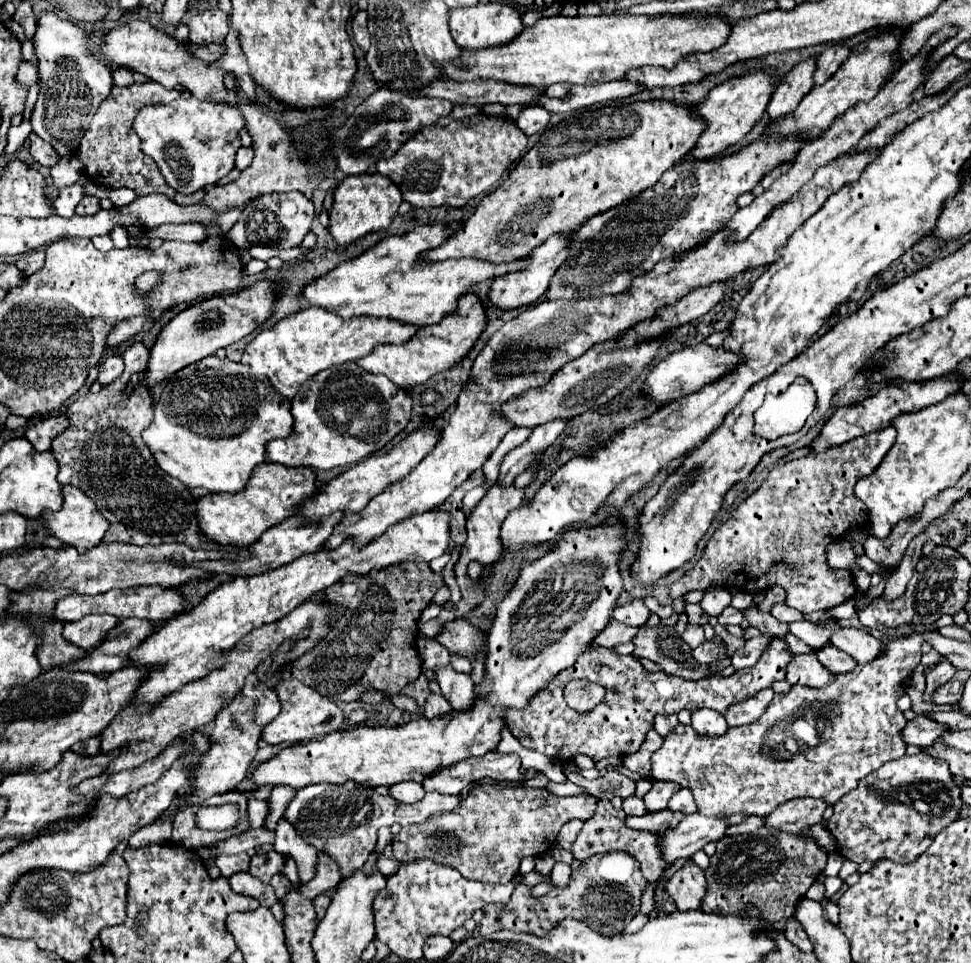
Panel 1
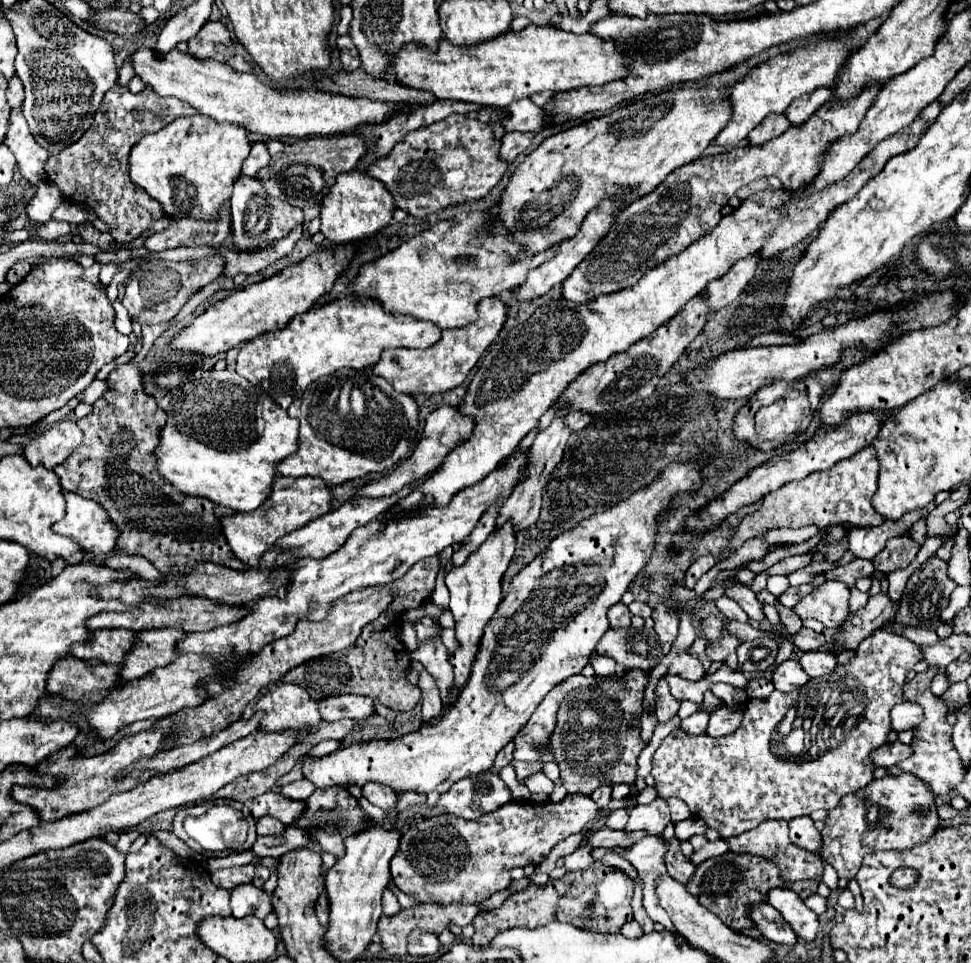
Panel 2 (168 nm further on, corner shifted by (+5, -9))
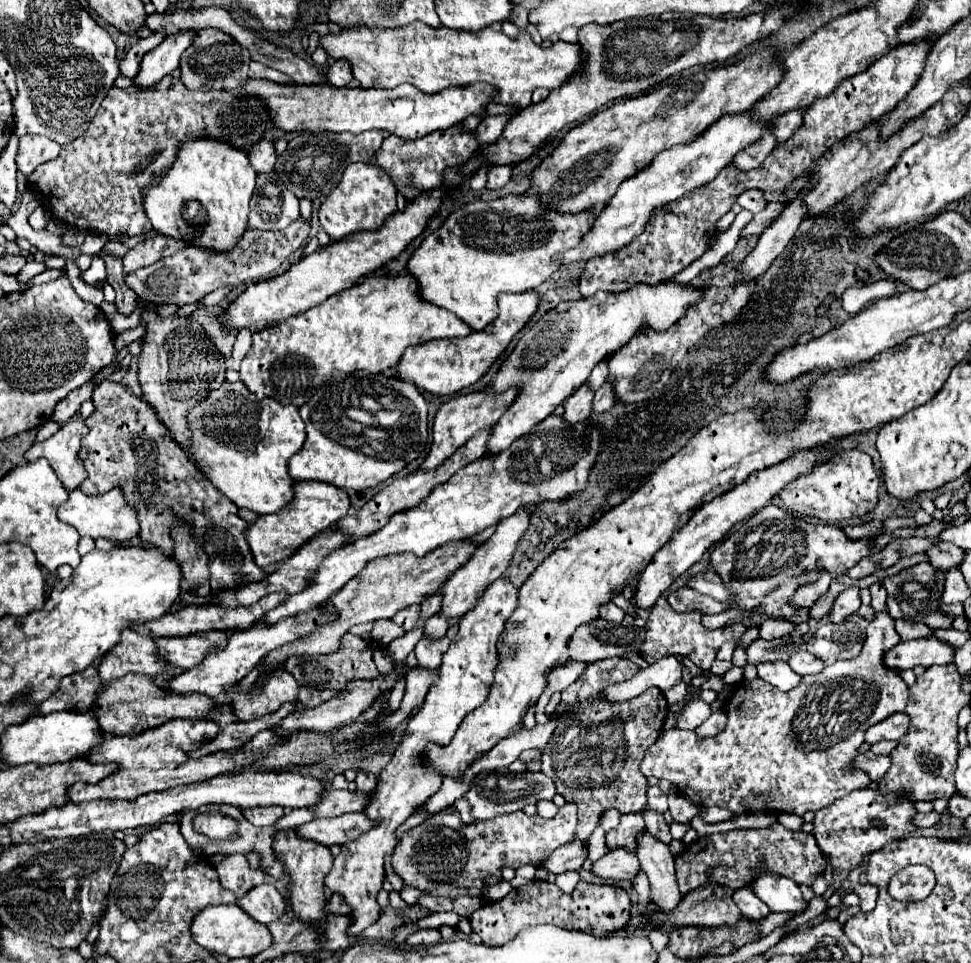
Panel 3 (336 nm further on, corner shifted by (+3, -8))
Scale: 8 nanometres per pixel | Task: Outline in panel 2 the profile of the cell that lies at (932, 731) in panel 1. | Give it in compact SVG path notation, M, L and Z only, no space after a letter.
M900 740L884 744L872 752L874 764L884 766L884 768L890 768L890 766L894 766L894 764L898 764L910 756L912 756L912 744L902 744Z

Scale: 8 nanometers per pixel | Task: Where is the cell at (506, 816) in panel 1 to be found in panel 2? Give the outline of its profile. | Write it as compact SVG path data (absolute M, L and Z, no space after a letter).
M568 794L562 802L536 804L528 800L512 800L508 806L500 806L500 810L494 810L492 814L482 814L478 820L464 820L456 816L426 818L404 828L400 846L390 862L392 882L418 902L484 902L512 882L512 868L540 864L560 840L582 832L596 816L598 806L590 800L590 796Z

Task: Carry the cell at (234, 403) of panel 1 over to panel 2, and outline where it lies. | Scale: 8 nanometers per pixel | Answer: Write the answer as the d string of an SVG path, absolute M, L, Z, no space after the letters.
M210 370L204 378L182 384L170 398L166 414L168 422L160 428L160 444L154 450L158 474L182 494L208 498L236 512L256 510L270 494L272 480L276 478L274 464L298 450L298 422L234 370Z

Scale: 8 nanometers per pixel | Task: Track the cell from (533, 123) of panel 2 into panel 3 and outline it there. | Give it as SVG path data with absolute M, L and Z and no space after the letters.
M488 115L480 121L480 125L474 129L474 133L478 133L478 141L482 141L482 145L496 141L502 135L502 129L506 127L508 119L512 115Z

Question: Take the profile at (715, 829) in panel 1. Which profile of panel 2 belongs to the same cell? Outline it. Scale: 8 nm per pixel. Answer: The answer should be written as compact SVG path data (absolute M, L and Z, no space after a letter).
M646 836L628 848L624 858L638 870L640 878L644 880L644 908L648 916L654 922L664 924L666 930L672 930L674 924L656 898L656 878L660 878L660 874L668 874L668 868L664 866L664 850L668 850L668 842L662 836Z

